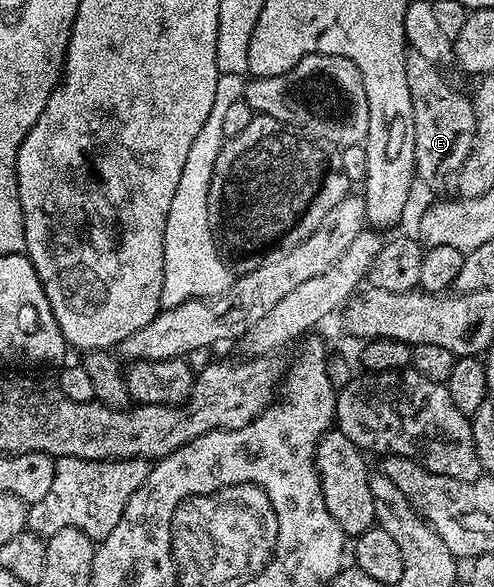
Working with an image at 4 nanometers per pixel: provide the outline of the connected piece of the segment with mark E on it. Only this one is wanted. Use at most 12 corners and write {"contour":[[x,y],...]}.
{"contour":[[412,51],[415,171],[458,173],[471,153],[475,106]]}

